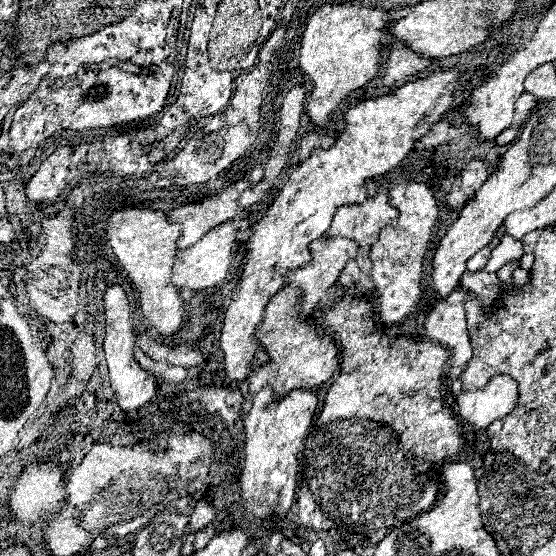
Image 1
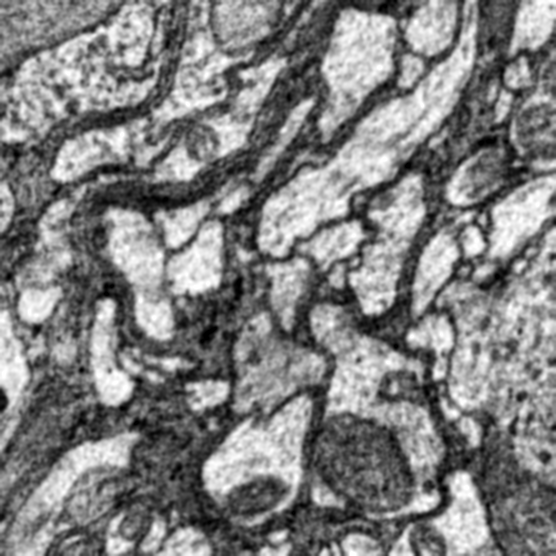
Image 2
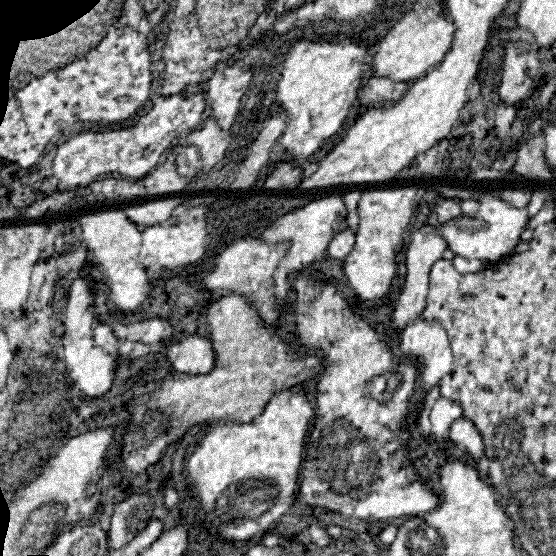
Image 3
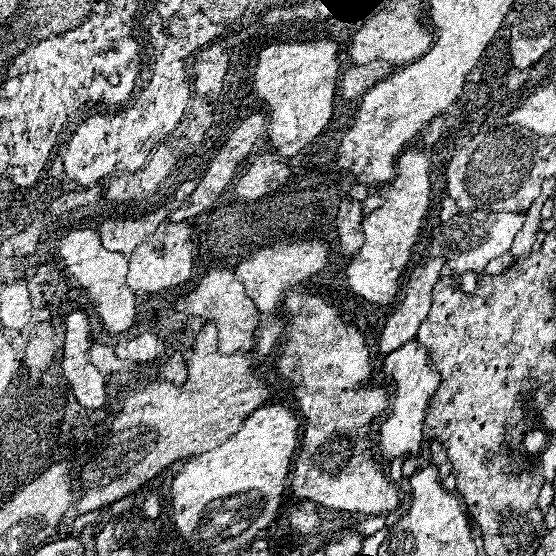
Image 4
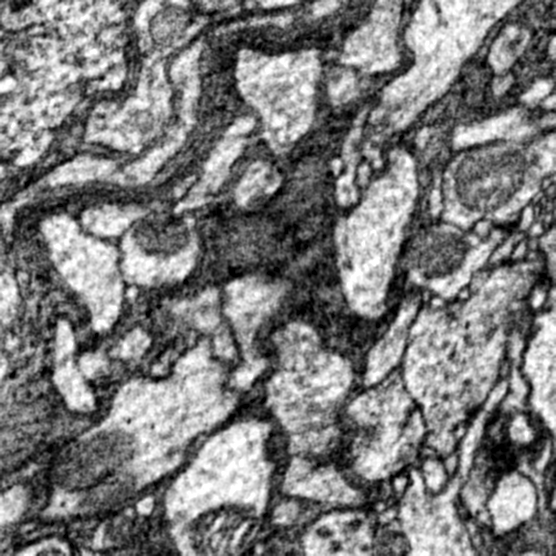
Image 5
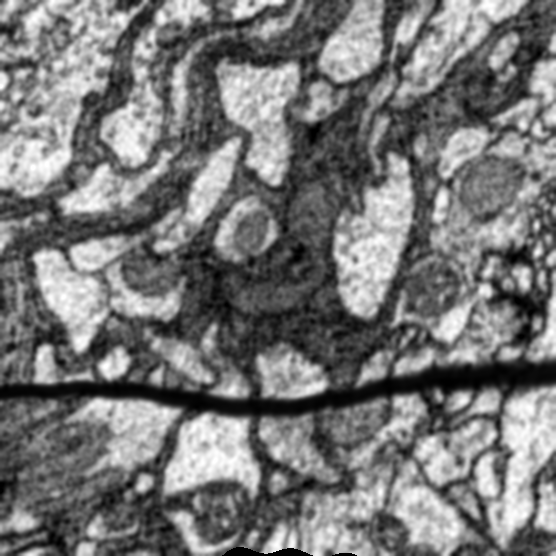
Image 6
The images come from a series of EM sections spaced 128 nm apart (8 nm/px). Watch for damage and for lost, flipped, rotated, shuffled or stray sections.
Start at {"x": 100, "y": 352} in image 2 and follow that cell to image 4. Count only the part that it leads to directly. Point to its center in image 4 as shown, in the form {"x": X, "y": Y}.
{"x": 90, "y": 386}

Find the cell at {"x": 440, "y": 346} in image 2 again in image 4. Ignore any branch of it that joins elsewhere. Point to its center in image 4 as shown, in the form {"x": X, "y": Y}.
{"x": 402, "y": 433}

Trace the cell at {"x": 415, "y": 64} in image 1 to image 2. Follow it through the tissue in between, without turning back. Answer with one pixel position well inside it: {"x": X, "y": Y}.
{"x": 409, "y": 71}

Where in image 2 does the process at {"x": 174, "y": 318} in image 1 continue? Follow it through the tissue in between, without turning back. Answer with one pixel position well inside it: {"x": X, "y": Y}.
{"x": 130, "y": 241}

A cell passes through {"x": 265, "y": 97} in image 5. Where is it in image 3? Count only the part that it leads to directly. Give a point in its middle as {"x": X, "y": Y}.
{"x": 319, "y": 84}

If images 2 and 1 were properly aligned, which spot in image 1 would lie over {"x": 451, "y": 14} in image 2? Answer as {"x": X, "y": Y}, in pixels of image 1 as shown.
{"x": 460, "y": 14}

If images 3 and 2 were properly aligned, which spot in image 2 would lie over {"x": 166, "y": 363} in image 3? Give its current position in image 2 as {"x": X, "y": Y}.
{"x": 168, "y": 393}

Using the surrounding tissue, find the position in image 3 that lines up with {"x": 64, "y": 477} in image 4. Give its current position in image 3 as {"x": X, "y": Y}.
{"x": 69, "y": 467}

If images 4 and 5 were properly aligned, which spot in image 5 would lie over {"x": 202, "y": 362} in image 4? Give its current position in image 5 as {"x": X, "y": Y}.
{"x": 206, "y": 363}

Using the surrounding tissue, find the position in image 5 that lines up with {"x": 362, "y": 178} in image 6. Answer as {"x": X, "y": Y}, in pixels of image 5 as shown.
{"x": 356, "y": 158}

